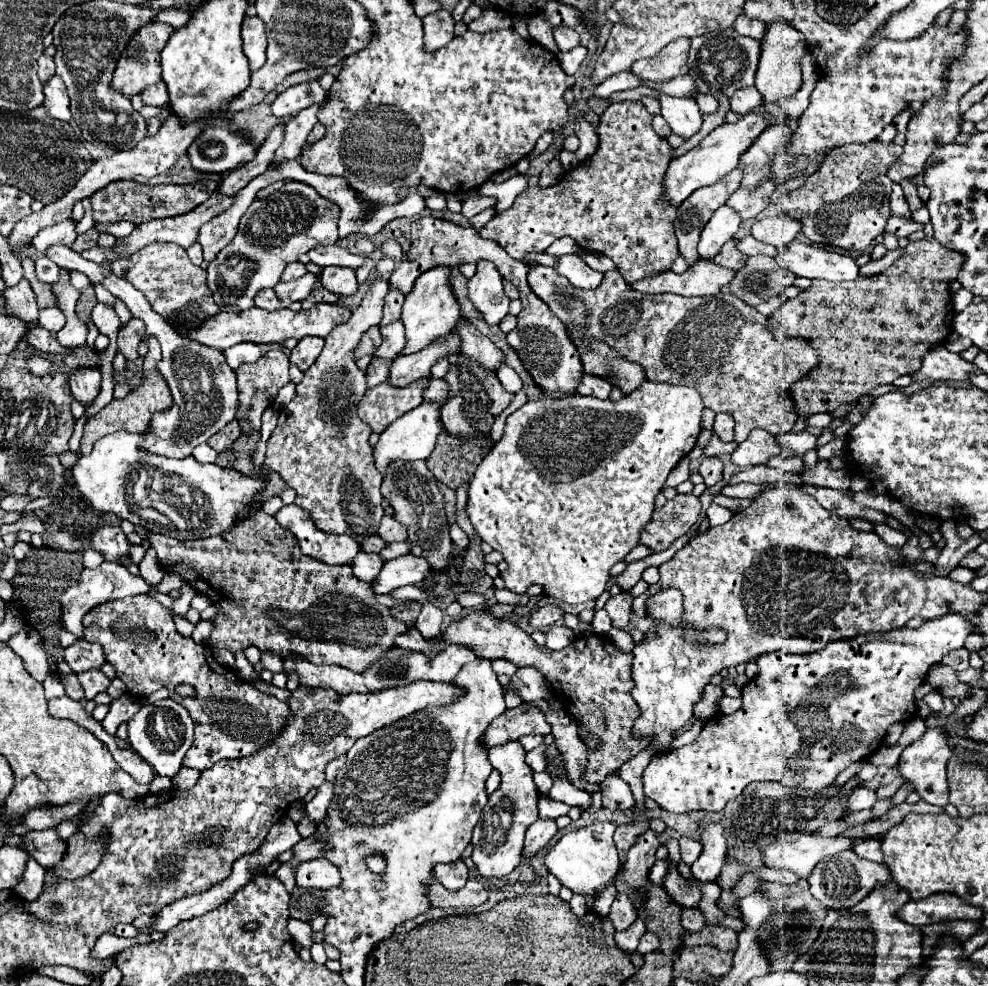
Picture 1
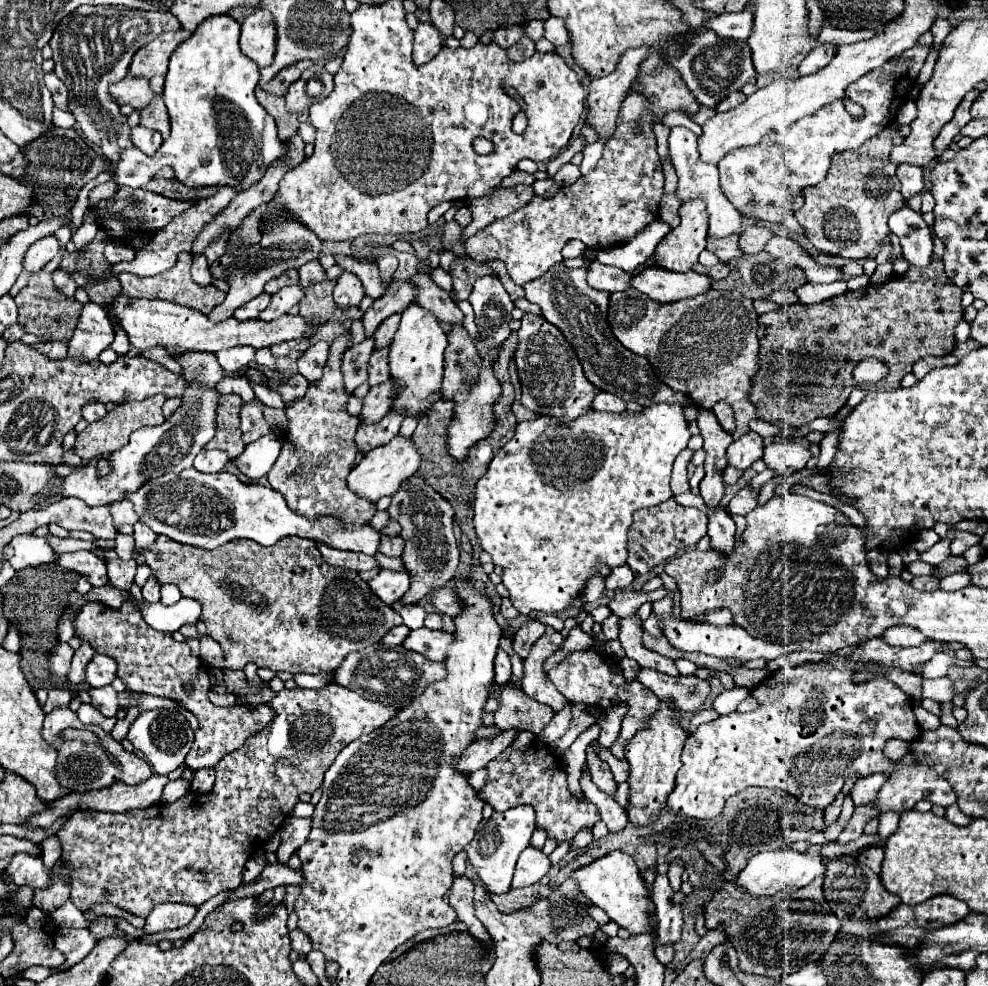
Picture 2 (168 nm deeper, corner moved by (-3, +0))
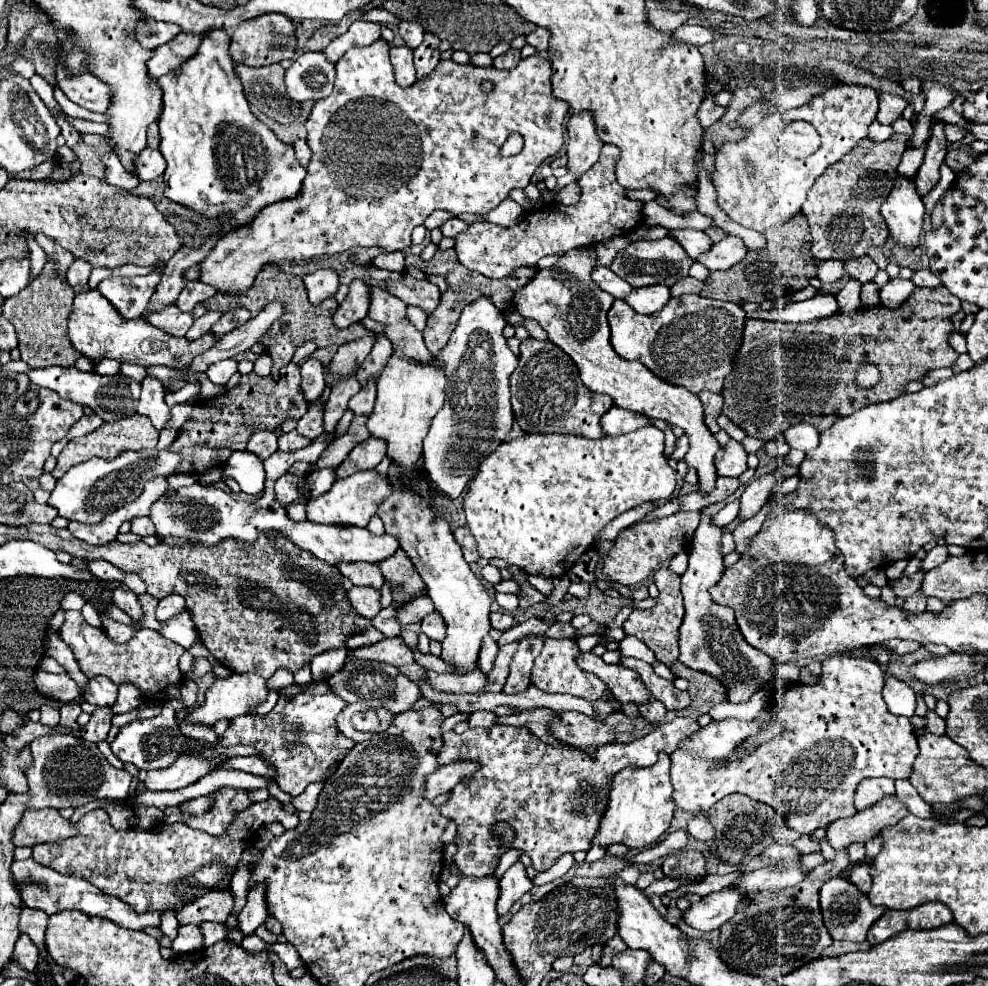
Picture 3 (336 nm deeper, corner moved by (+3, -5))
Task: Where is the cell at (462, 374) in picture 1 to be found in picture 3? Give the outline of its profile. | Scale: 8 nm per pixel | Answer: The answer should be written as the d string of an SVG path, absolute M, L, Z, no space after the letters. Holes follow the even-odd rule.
M438 249L436 255L430 261L422 261L418 255L408 255L405 258L405 263L406 265L417 265L426 274L442 275L446 279L446 283L448 283L446 293L442 293L442 297L440 297L440 305L428 315L426 329L422 331L424 333L426 347L430 349L432 355L438 355L440 349L446 345L446 341L450 339L452 331L456 329L456 323L460 319L460 313L462 313L462 309L466 305L470 305L472 301L476 301L480 297L488 297L498 311L504 311L506 305L512 303L514 293L520 287L524 287L528 281L532 281L532 277L536 275L536 269L532 269L532 267L520 267L512 277L504 277L504 281L480 277L480 273L472 273L470 269L464 269L464 265L460 265L460 261L456 261L456 251L454 249L446 249L446 251L440 251Z

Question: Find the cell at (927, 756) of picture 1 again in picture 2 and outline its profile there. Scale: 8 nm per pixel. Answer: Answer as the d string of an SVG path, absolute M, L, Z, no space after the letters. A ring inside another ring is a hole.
M912 762L912 764L900 764L900 766L896 766L896 768L890 772L890 776L888 776L886 784L880 788L878 798L874 800L874 804L876 804L882 812L886 812L886 810L904 812L904 810L910 810L918 800L928 800L928 802L932 802L932 804L940 804L940 806L946 808L946 806L950 806L950 804L956 802L956 794L954 794L954 790L952 790L950 782L946 782L932 766Z

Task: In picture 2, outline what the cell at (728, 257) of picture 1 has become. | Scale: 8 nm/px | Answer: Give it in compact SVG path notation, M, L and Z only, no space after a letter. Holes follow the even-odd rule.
M718 262L718 264L712 266L712 268L702 266L702 264L696 264L696 266L694 266L694 272L702 272L702 274L712 276L714 280L720 280L720 278L726 278L726 276L728 276L728 264L726 264L726 262Z

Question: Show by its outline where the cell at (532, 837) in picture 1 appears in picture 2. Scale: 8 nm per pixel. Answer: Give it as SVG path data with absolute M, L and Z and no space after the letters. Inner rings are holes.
M534 846L524 848L516 862L512 888L524 888L536 884L548 872L548 868L550 868L550 858L542 852L542 848L534 848Z

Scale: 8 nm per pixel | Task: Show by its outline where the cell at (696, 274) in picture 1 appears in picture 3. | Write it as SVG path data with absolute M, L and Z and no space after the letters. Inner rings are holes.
M652 285L652 287L640 287L632 289L624 301L642 315L650 315L660 311L668 301L670 301L670 291L664 285Z

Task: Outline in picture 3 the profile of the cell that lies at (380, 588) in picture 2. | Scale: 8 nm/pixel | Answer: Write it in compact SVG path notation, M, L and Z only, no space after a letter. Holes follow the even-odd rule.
M352 587L348 591L348 601L354 613L364 619L372 619L380 611L380 591L374 591L374 589Z

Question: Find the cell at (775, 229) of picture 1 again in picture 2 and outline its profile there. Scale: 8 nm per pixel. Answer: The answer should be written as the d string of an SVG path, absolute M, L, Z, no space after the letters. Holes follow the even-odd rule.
M748 226L742 234L740 234L740 248L746 254L758 254L764 250L766 242L774 238L774 232L766 226Z

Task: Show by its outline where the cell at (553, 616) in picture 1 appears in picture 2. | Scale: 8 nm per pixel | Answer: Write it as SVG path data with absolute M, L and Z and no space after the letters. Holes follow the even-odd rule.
M530 620L530 622L526 622L526 624L516 632L516 636L514 636L514 650L518 652L520 658L526 658L526 656L528 656L532 644L544 634L544 630L546 630L546 624L544 624L544 622L540 622L540 620Z

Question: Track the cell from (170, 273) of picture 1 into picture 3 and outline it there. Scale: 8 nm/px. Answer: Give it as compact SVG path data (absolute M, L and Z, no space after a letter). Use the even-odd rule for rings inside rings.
M170 305L166 307L164 311L160 313L152 313L148 317L148 323L152 323L154 327L162 329L164 333L168 335L174 335L174 337L184 337L184 333L190 329L190 325L194 323L194 317L192 313L180 313L176 305Z

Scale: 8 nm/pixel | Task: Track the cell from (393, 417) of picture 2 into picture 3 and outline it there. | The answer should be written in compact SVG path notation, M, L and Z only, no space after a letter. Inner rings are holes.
M370 437L368 441L356 445L356 449L352 449L352 453L344 459L340 469L336 469L336 481L346 479L356 471L374 469L384 459L384 455L386 455L384 441Z

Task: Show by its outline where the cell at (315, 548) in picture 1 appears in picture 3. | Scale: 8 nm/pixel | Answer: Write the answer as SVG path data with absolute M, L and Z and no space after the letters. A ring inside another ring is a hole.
M364 563L342 565L342 575L360 587L380 589L384 585L384 577L382 577L378 565L364 565Z

